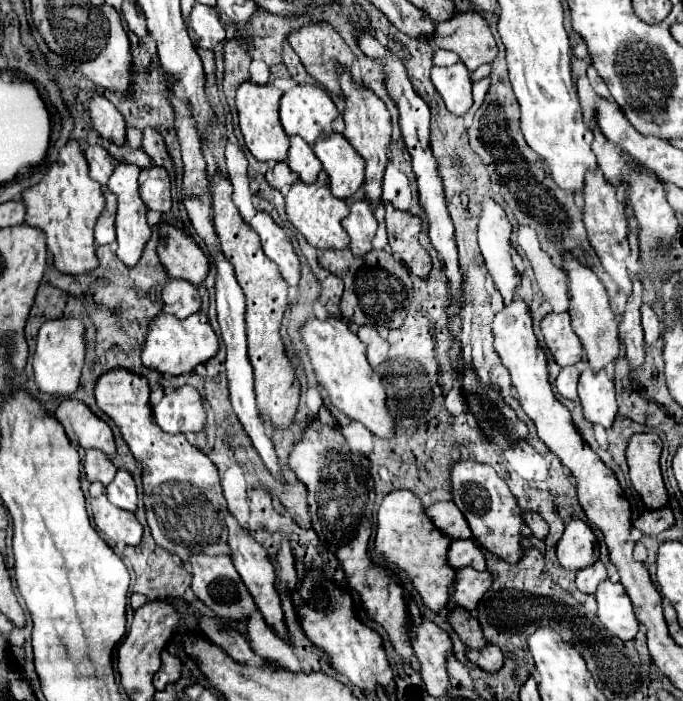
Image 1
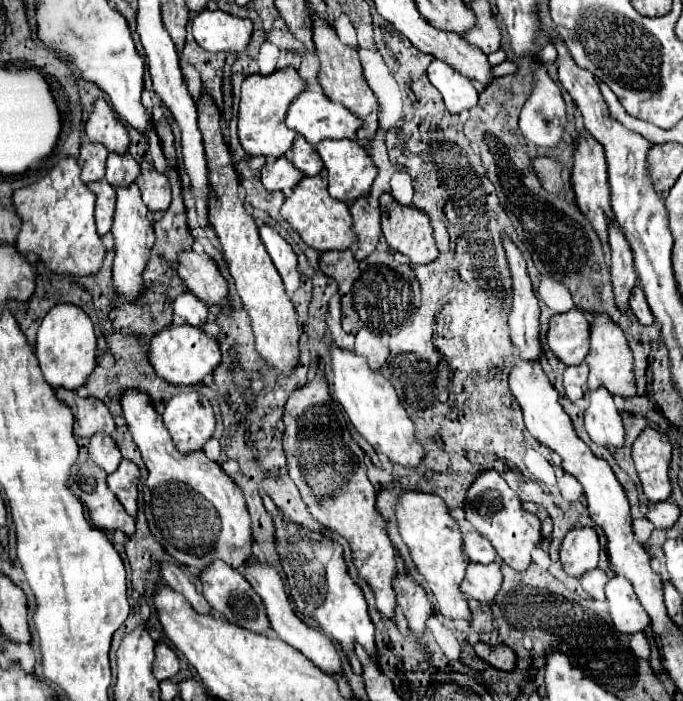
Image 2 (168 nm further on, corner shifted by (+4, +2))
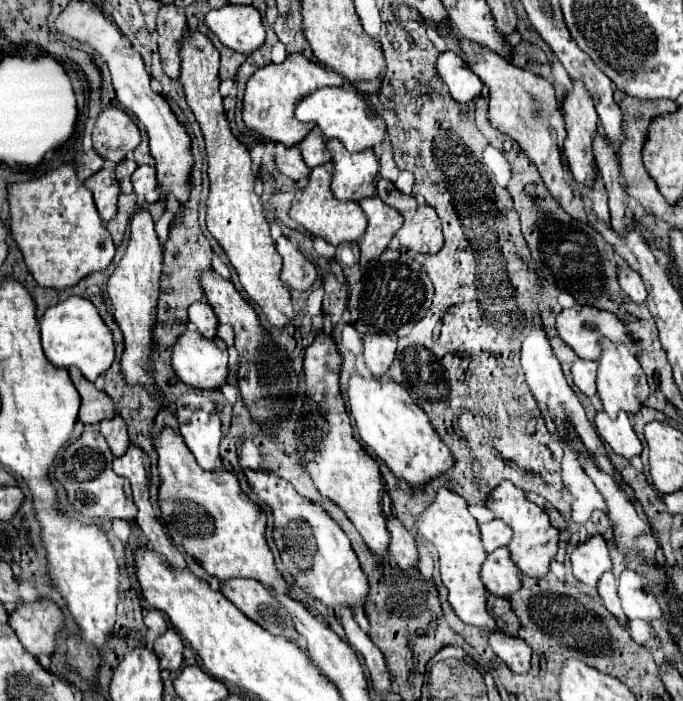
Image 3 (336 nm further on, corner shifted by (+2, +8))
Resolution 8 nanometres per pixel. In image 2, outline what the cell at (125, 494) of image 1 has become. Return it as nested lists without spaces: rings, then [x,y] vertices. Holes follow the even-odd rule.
[[[121,460],[119,468],[107,476],[107,486],[131,516],[137,516],[137,484],[139,468],[131,460]]]

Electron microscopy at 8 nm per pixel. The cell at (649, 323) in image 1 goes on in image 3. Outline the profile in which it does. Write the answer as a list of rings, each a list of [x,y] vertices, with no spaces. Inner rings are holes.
[[[619,266],[617,268],[617,278],[623,288],[623,292],[637,304],[643,304],[647,298],[645,284],[641,282],[641,276],[635,270],[629,270],[629,266]]]

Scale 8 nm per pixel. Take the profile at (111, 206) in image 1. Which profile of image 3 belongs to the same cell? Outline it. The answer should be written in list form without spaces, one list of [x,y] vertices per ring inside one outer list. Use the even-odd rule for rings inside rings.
[[[103,166],[91,178],[83,182],[95,198],[95,206],[103,222],[109,222],[117,212],[117,198],[119,198],[119,182],[115,180],[115,168]]]

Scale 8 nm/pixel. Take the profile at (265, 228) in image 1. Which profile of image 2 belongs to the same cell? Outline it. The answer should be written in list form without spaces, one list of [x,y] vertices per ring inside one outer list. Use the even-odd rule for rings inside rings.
[[[269,224],[259,226],[259,234],[261,234],[261,240],[263,240],[263,244],[265,244],[277,272],[283,278],[287,294],[291,296],[301,284],[301,276],[299,276],[299,270],[297,270],[297,256],[293,252],[293,248]]]

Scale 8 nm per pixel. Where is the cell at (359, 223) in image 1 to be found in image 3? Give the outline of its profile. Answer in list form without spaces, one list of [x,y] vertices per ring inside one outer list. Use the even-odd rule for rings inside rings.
[[[377,196],[365,198],[359,204],[363,206],[363,212],[369,218],[369,228],[365,236],[359,240],[361,266],[365,266],[367,262],[379,258],[385,252],[395,232],[403,226],[403,216]]]

